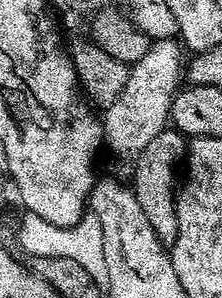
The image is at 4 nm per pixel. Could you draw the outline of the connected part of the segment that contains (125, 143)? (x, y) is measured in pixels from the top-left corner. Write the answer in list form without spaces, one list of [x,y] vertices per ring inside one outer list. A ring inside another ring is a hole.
[[[157,39],[149,42],[148,52],[128,68],[128,80],[110,106],[103,108],[103,142],[121,159],[131,164],[146,149],[153,137],[169,126],[172,99],[182,83],[182,47],[176,39]]]

